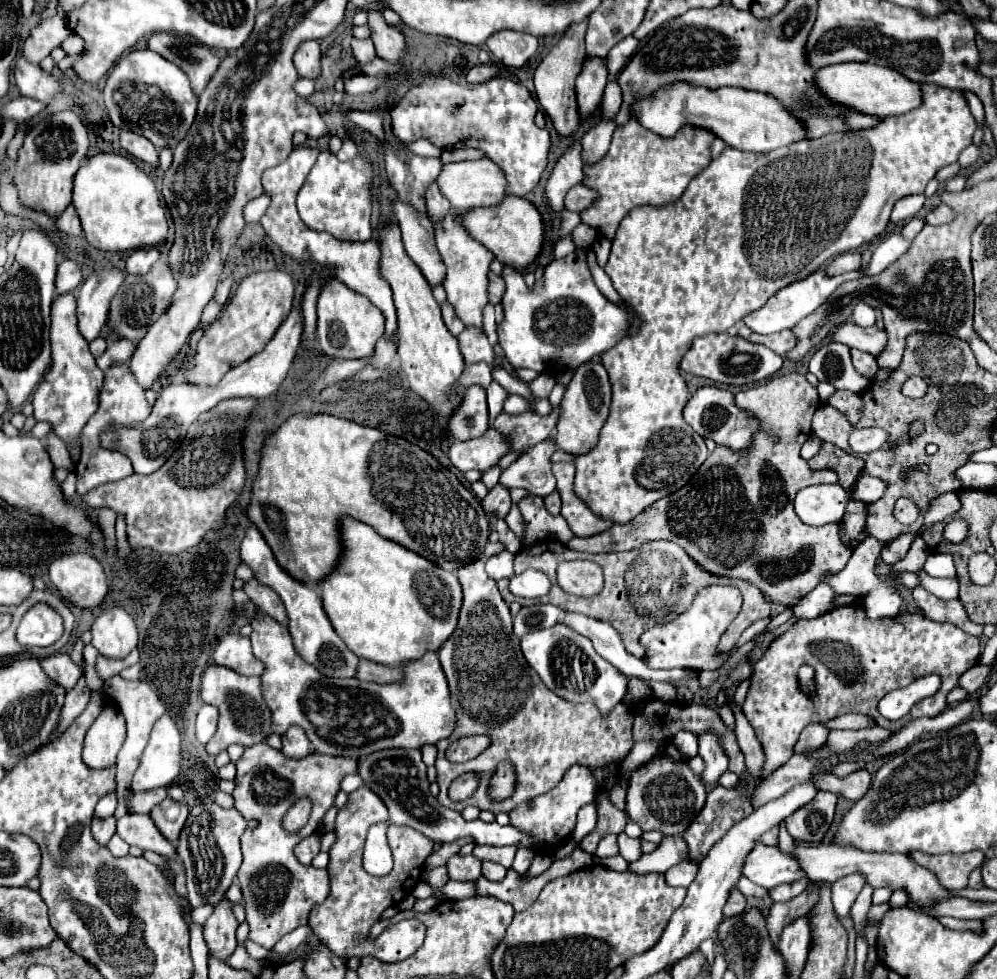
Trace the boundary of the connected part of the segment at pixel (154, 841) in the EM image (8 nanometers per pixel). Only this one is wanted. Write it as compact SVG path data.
M124 815L116 823L116 833L128 843L144 851L154 851L166 859L176 859L176 847L162 837L150 815Z

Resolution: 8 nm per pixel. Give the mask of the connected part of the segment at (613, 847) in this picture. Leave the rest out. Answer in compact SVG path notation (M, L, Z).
M606 835L600 843L598 843L598 849L596 849L596 853L594 855L598 855L598 857L614 857L614 855L618 855L618 835Z

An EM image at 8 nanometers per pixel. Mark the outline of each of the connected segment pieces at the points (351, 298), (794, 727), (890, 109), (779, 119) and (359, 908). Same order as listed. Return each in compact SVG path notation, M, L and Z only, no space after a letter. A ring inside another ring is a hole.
M330 279L320 289L316 335L320 349L334 359L368 359L378 337L384 335L384 317L366 297L354 293L342 281Z
M844 605L844 607L832 609L830 613L824 613L822 617L804 619L804 621L794 623L784 635L780 635L776 641L772 641L770 649L756 663L754 673L752 673L752 685L748 689L748 695L746 695L742 707L746 719L754 727L754 733L764 749L764 765L762 765L760 779L766 779L768 773L782 767L794 755L794 745L798 741L798 735L810 723L830 721L830 719L836 719L846 713L862 713L862 715L872 717L880 727L896 731L910 719L938 715L940 711L946 709L946 695L950 693L950 689L956 687L958 677L966 669L970 669L978 657L980 657L978 637L962 633L962 629L958 629L950 623L938 625L936 621L930 621L928 617L918 615L918 613L900 613L898 617L870 621L870 619L866 619L864 609L860 605ZM802 665L812 665L816 671L816 677L814 677L816 695L814 697L808 697L800 691L798 669ZM930 673L938 673L942 677L942 685L932 697L926 697L920 703L916 703L910 709L910 713L898 721L888 721L880 715L878 701L886 693L890 693L894 689L908 687L916 679L926 677Z
M840 63L840 65L822 67L814 75L814 85L826 99L834 101L834 105L846 105L854 111L880 119L908 113L920 105L918 83L908 81L902 73L896 73L894 69L878 67L870 63Z
M672 83L658 87L652 97L636 101L630 115L662 137L672 137L682 125L690 123L714 131L726 145L734 149L752 153L768 153L772 149L806 139L806 125L802 125L802 121L798 121L798 117L794 117L788 109L782 109L780 101L774 101L774 97L768 93L748 89L722 87L714 91L692 83Z
M362 787L354 793L350 793L348 805L338 811L336 817L336 835L338 841L330 851L330 895L322 905L318 905L310 913L310 927L314 935L332 949L338 957L364 957L374 955L382 961L400 961L410 957L424 941L424 925L418 919L400 921L396 925L390 925L390 929L384 929L384 933L376 939L368 939L370 927L380 919L380 913L386 907L394 907L398 901L402 901L408 893L412 893L414 885L422 879L426 857L432 853L432 841L418 833L411 827L404 825L388 825L388 845L392 849L394 857L394 869L384 877L368 875L362 867L362 847L366 841L366 833L374 823L386 823L388 821L388 809L382 803L382 799L368 787Z

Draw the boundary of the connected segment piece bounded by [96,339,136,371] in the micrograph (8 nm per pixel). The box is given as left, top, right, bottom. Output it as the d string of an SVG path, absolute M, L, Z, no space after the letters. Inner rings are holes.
M120 339L120 341L110 341L110 347L104 351L102 357L96 359L96 365L106 371L110 365L114 365L114 361L128 361L136 349L136 345L132 341Z

